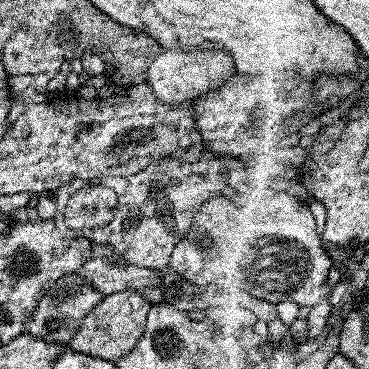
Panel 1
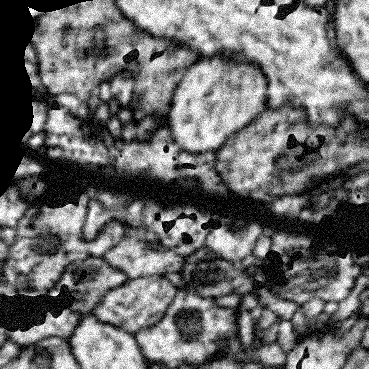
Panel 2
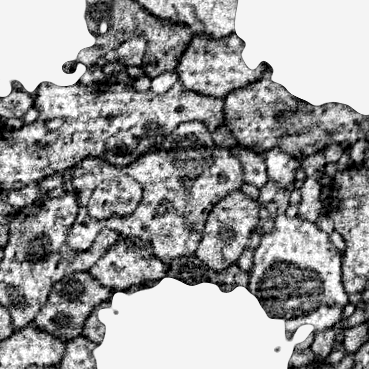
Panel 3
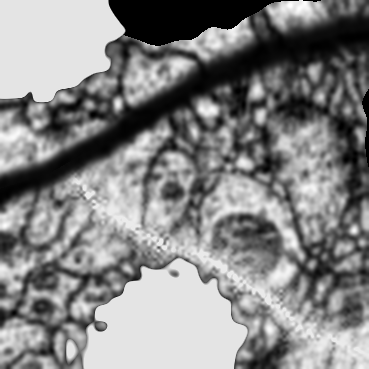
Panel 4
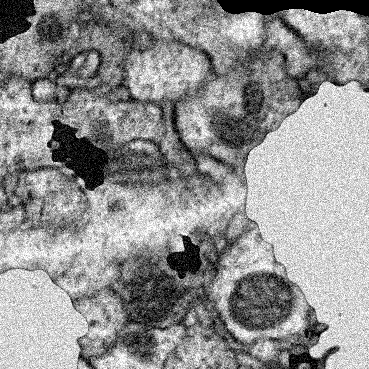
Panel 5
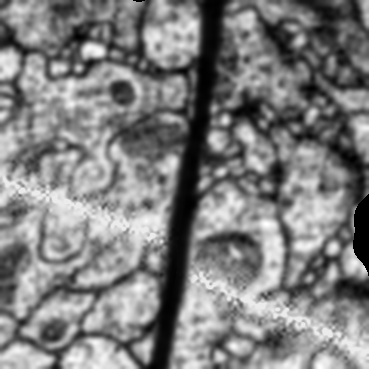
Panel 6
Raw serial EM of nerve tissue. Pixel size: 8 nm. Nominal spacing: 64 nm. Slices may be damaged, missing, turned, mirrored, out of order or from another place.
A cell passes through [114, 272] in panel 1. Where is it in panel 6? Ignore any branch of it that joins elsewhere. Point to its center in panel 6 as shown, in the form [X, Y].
[124, 255]

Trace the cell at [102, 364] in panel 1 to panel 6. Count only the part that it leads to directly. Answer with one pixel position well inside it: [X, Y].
[102, 368]

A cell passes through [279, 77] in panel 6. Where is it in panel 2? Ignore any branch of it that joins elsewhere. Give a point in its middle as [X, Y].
[277, 157]

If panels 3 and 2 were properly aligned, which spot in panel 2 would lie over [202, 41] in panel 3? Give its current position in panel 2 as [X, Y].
[202, 54]

